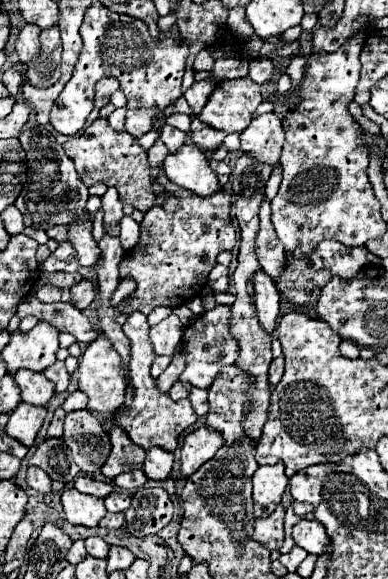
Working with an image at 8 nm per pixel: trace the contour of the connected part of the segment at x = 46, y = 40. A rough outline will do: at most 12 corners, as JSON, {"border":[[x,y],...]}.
{"border":[[53,26],[41,32],[41,56],[25,64],[35,88],[61,78],[61,38]]}

